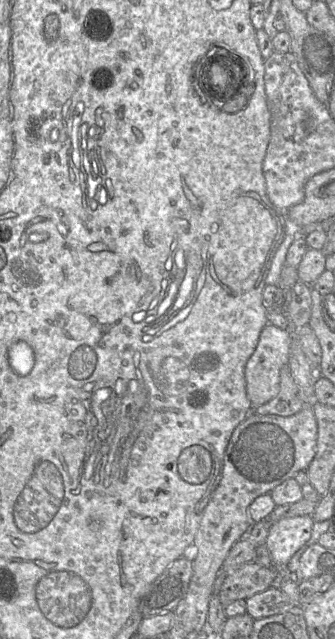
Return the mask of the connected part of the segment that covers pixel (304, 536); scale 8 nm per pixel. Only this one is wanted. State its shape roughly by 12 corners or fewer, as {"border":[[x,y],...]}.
{"border":[[311,515],[272,523],[266,539],[280,589],[299,604],[299,582],[287,567],[310,539]]}

